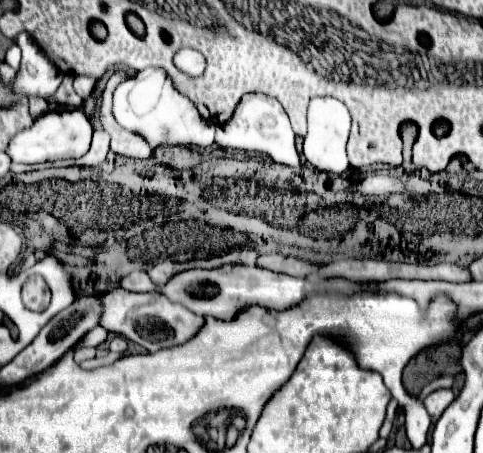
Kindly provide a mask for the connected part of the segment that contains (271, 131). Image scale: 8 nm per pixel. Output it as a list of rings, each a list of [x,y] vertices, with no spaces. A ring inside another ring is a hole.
[[[248,93],[240,99],[232,119],[224,125],[217,125],[215,143],[218,143],[220,147],[266,153],[272,161],[276,161],[280,165],[300,167],[300,155],[296,151],[294,137],[296,135],[290,127],[288,115],[274,97],[268,97],[268,95],[262,95],[262,93]]]

